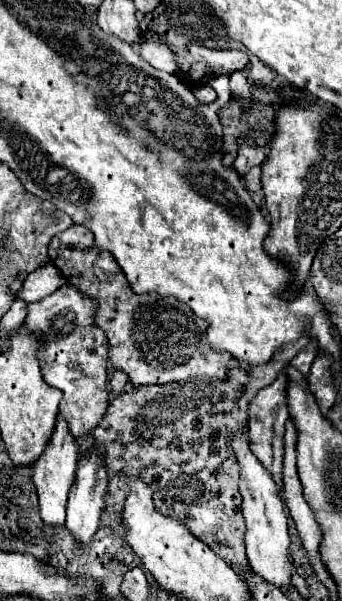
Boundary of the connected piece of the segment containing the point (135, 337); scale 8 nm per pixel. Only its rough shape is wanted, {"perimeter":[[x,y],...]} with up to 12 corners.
{"perimeter":[[86,226],[50,240],[132,386],[226,378],[176,298],[134,294]]}

